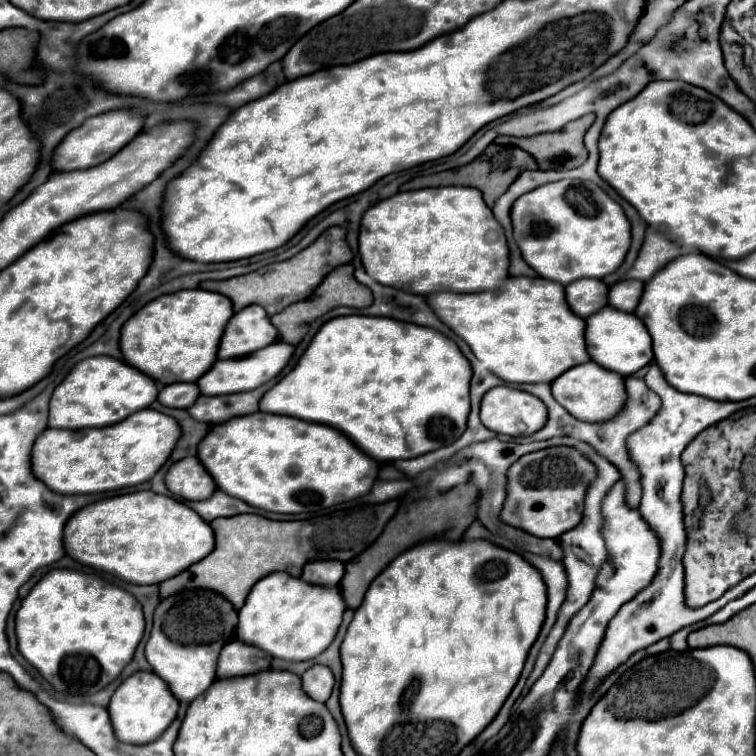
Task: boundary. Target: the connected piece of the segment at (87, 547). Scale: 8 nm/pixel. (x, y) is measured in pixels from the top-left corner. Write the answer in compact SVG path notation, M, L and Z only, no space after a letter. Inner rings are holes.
M152 491L100 499L76 511L64 527L64 549L74 561L134 585L162 583L214 549L214 533L188 505Z

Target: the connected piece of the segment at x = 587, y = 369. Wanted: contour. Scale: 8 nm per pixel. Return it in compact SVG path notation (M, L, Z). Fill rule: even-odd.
M594 361L576 365L574 369L568 369L562 373L562 377L552 381L552 393L554 399L564 407L574 413L580 421L606 421L606 417L614 417L618 409L626 403L626 387L624 379L618 377L618 373L610 373L602 369L600 365L594 365Z

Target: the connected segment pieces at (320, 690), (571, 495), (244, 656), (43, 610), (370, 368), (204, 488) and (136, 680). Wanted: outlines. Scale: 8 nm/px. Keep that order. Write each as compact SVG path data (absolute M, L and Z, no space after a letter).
M314 665L302 675L302 689L306 695L318 703L326 703L334 687L332 671L324 665Z
M560 445L528 453L508 469L506 501L500 519L534 537L556 539L580 523L584 493L594 477L596 467L572 447Z
M242 641L228 643L218 659L216 677L218 679L232 679L238 675L252 675L258 671L270 669L272 657L268 653L262 653L254 647L244 647Z
M52 569L46 573L16 611L18 651L58 693L62 693L62 689L72 691L74 695L94 695L102 691L132 661L142 635L144 615L142 605L134 599L134 595L106 583L100 577L70 569Z
M348 315L328 321L316 333L298 365L262 397L260 411L336 427L378 463L412 459L454 443L466 431L470 377L472 367L468 359L440 331L390 317Z
M186 457L174 463L166 473L166 487L186 501L204 501L218 489L198 457Z
M138 671L130 675L112 695L108 705L110 721L114 725L114 733L118 741L126 745L148 745L150 741L156 741L168 725L176 719L178 713L178 701L168 691L168 685L154 673Z

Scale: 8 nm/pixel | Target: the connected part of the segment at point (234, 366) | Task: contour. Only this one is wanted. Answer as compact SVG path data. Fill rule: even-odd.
M274 343L268 345L266 349L258 349L258 353L240 357L240 359L230 359L230 361L216 361L212 365L210 371L206 371L200 379L198 379L198 387L204 395L222 395L222 393L242 393L242 389L256 389L258 385L264 385L268 381L272 381L288 363L290 355L292 355L292 345L288 343Z

